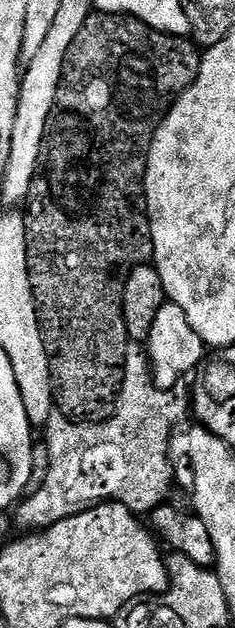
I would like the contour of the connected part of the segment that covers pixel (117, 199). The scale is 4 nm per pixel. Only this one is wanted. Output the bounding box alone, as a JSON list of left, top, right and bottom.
[27,17,201,423]

